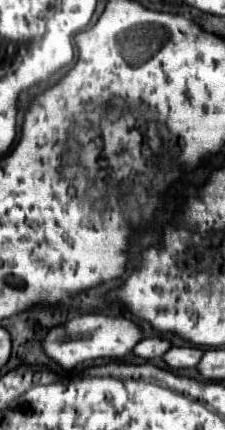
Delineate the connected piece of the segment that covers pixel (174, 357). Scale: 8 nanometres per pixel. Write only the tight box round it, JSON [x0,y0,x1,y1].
[164,347,204,369]

